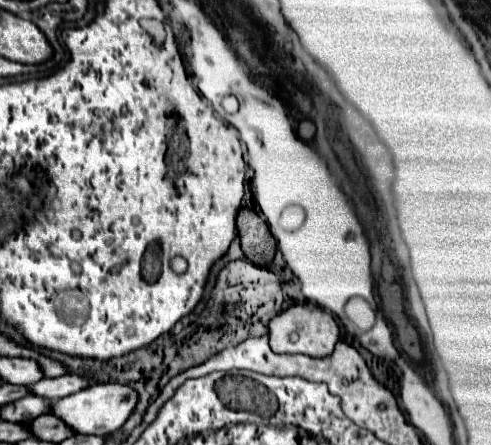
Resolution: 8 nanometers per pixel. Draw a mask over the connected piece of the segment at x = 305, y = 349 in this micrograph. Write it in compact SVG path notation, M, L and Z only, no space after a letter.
M290 306L270 320L270 346L276 354L306 354L312 358L326 358L340 342L340 328L336 318L322 308Z

